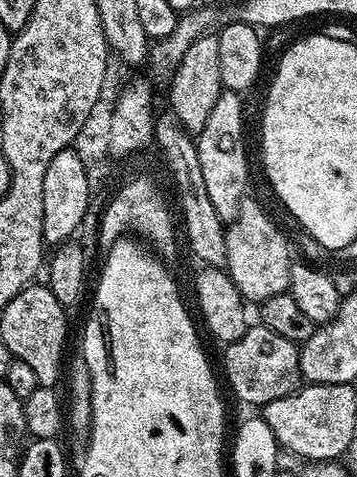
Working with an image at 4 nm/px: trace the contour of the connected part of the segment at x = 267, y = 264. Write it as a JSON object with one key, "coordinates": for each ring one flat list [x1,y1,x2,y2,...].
{"coordinates":[[244,198,239,212,226,228,224,241,228,261,225,270,244,300,251,302,252,299,252,304,258,305,269,297,284,294,290,288,293,256,278,225,263,212,262,205,251,198]]}

